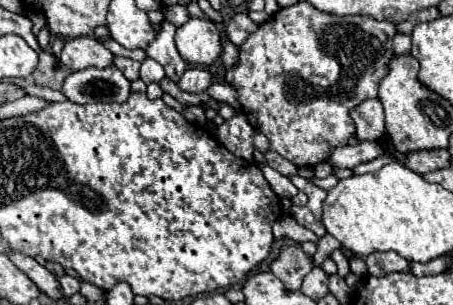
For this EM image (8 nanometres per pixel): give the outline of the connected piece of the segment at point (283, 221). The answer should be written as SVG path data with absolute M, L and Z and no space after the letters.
M281 216L275 224L273 224L273 236L275 238L291 238L295 242L305 242L305 240L311 240L311 242L319 242L319 236L315 236L311 230L307 230L305 226L297 224L291 216Z

